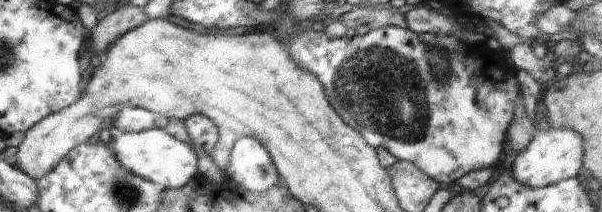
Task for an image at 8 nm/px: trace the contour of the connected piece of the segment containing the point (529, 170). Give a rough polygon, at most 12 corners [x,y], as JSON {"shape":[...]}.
{"shape":[[536,123],[511,157],[520,184],[542,188],[580,175],[583,138]]}

